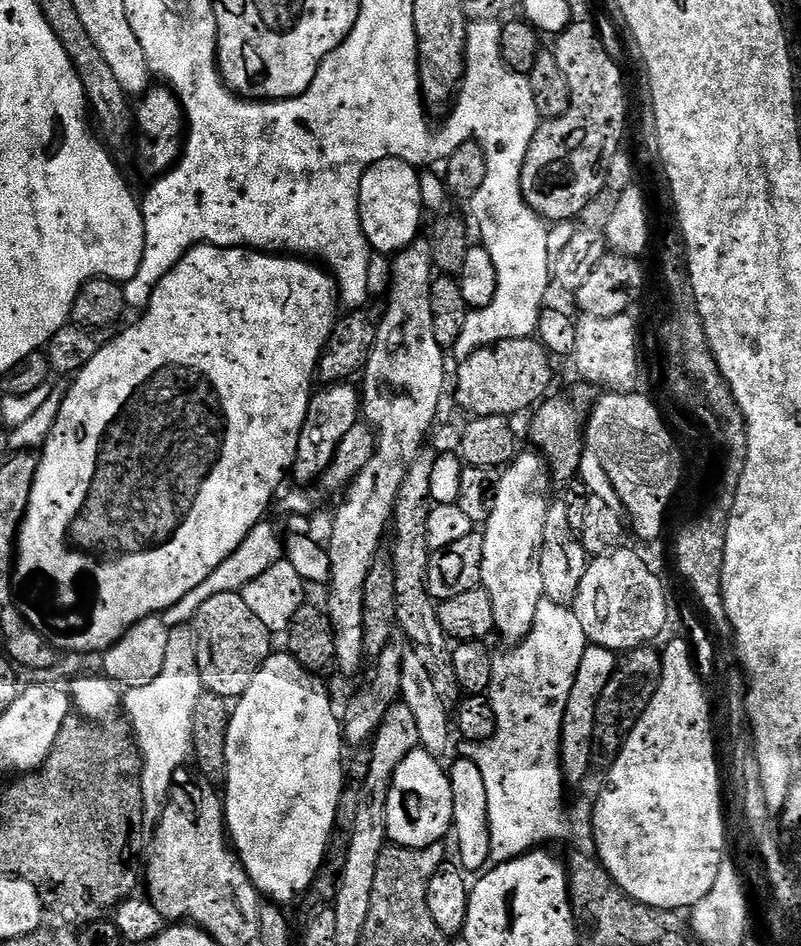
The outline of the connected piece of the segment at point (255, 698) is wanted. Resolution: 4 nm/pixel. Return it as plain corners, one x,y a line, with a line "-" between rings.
273,654
268,657
258,674
254,674
254,682
235,701
228,717
228,733
226,734
226,762
227,771
222,781
222,803
224,805
224,826
228,839
240,859
240,865
252,880
253,886
261,897
275,902
281,906
288,906
295,896
307,893
312,887
313,880
320,873
320,867
328,853
329,843
336,828
336,811
338,810
338,798
343,790
346,777
344,777
344,764
340,761
340,755
346,751
346,745
342,739
342,720
339,715
332,713
332,700
324,689
325,681
307,672
293,656
287,654

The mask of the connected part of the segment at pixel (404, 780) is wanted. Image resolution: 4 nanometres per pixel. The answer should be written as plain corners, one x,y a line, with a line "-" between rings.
419,747
402,758
402,766
394,770
394,778
390,782
390,794
386,802
386,826
388,838
393,845
402,848
429,848
432,844
440,844
443,836
453,831
454,798
451,796
451,778
445,765
440,765
435,755
425,752

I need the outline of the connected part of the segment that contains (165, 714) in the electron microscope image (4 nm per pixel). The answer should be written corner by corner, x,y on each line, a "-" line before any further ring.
173,625
166,638
166,662
158,678
146,682
146,686
134,686
122,696
122,712
132,723
131,735
140,751
140,793
144,803
144,819
159,820
165,804
169,803
168,791
172,779
184,763
193,759
192,730
194,706
206,689
198,670
198,646
195,631
189,625

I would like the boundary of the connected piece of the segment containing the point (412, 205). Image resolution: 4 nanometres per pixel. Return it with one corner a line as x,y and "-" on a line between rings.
389,160
373,166
362,178
360,187
360,221
373,253
403,252
411,244
417,243
420,219
426,216
419,189
420,172
403,160

